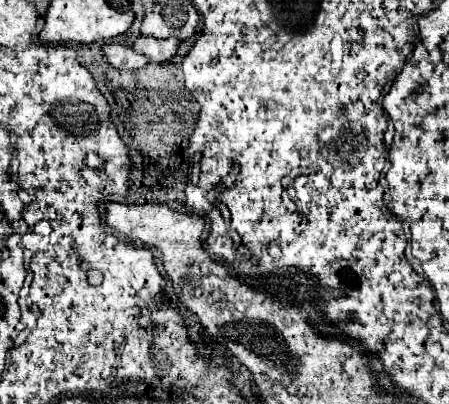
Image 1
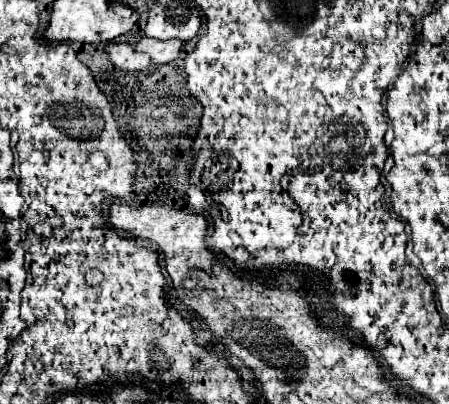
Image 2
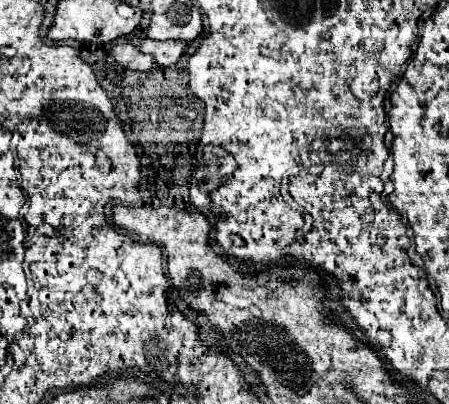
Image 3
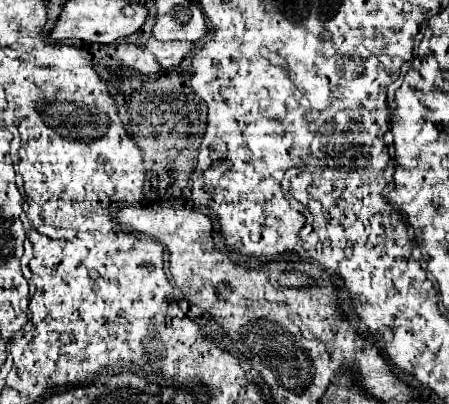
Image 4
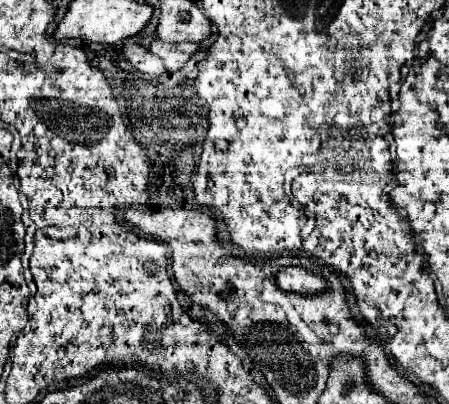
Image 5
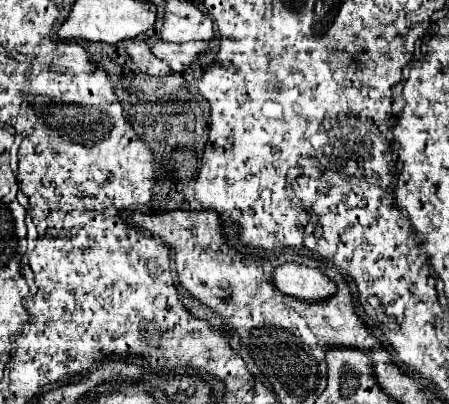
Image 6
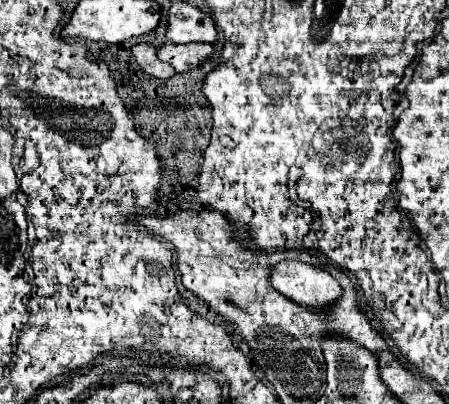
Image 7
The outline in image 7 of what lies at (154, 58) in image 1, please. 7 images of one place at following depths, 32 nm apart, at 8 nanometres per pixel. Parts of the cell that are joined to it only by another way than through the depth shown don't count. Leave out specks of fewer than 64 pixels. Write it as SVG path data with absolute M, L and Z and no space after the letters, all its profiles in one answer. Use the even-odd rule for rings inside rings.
M188 42L188 44L162 44L156 48L160 60L168 62L176 72L188 72L198 66L202 60L212 56L212 46L206 42Z

